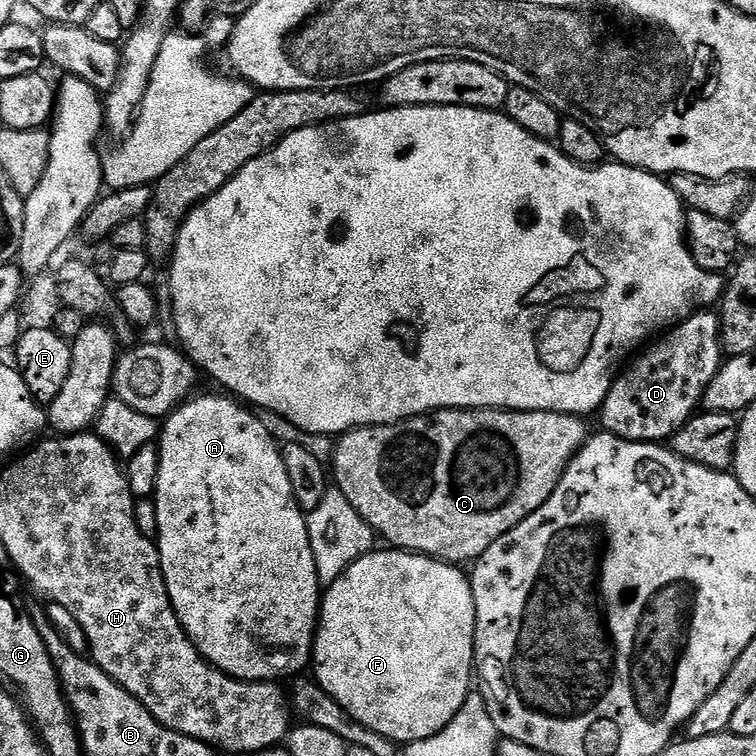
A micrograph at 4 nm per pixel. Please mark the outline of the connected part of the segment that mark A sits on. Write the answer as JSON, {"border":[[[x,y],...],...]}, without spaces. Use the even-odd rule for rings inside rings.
{"border":[[[197,395],[195,398],[185,400],[171,416],[163,421],[159,429],[160,468],[156,479],[154,501],[156,500],[156,532],[160,535],[160,540],[158,539],[160,572],[164,576],[164,585],[178,622],[192,639],[193,646],[213,668],[219,668],[236,680],[276,682],[279,681],[279,676],[295,677],[300,674],[295,672],[300,672],[303,668],[305,671],[309,667],[312,659],[312,643],[316,641],[316,625],[320,618],[322,581],[316,572],[316,559],[310,546],[308,518],[298,506],[294,498],[294,490],[290,490],[290,478],[286,474],[281,449],[278,444],[276,448],[267,426],[255,416],[257,415],[255,411],[249,410],[243,403],[227,395],[219,395]]]}

